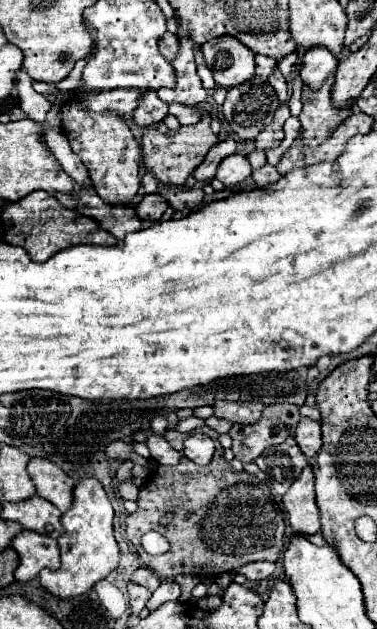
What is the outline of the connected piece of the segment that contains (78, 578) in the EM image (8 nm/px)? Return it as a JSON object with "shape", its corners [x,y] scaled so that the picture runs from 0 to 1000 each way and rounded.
{"shape":[[[215,762],[194,777],[188,809],[167,816],[167,851],[151,857],[162,873],[162,901],[151,908],[109,908],[109,930],[167,952],[231,943],[263,921],[279,921],[316,895],[316,866],[300,854],[300,806],[257,762]]]}

